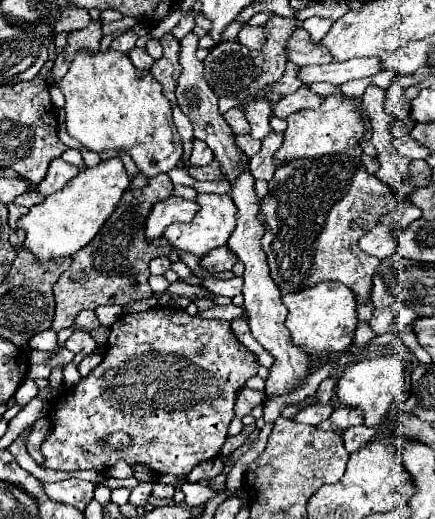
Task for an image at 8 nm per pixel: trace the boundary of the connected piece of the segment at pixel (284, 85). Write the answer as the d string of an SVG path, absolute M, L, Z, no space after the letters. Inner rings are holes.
M288 61L282 79L276 81L276 83L272 83L272 85L270 85L270 91L272 91L274 95L278 95L278 97L284 97L284 95L294 93L298 87L302 87L300 81L296 79L296 69L298 69L298 67L294 67L294 65Z

